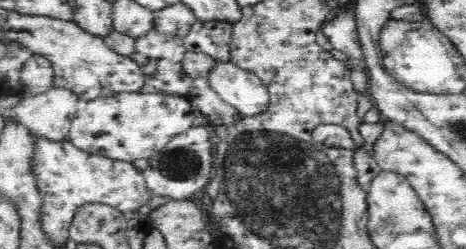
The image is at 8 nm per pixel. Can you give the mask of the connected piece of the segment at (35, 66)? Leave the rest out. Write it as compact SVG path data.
M32 53L31 58L25 62L23 69L21 69L20 84L22 89L17 94L19 95L19 98L43 94L50 88L54 87L53 79L54 70L51 62L46 58L46 56Z

